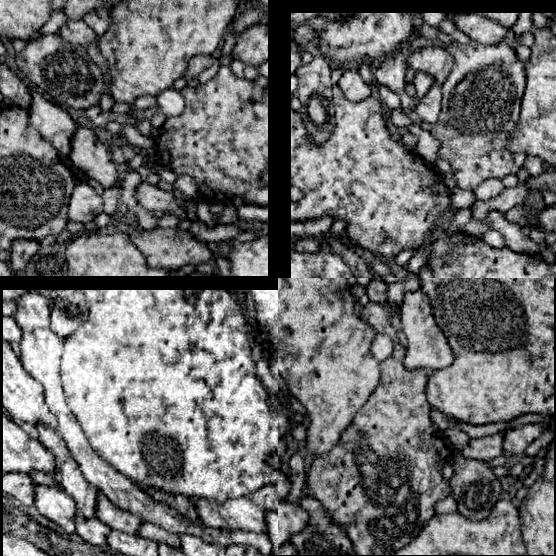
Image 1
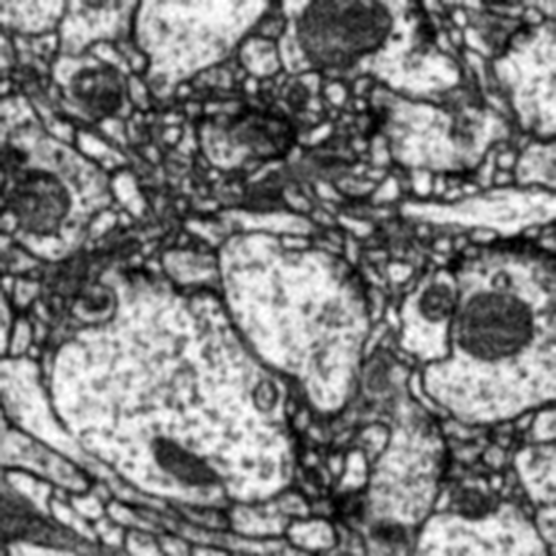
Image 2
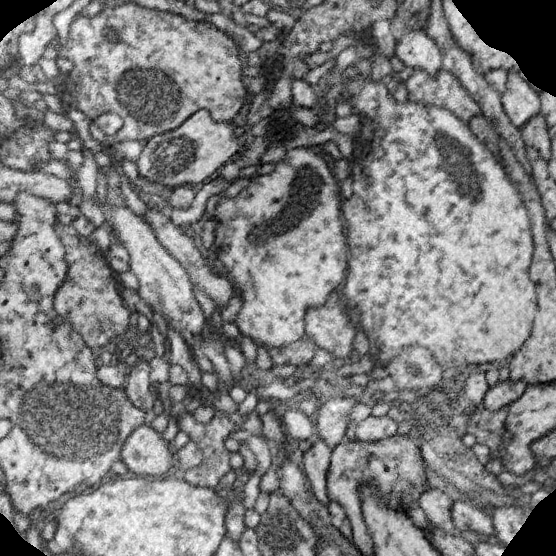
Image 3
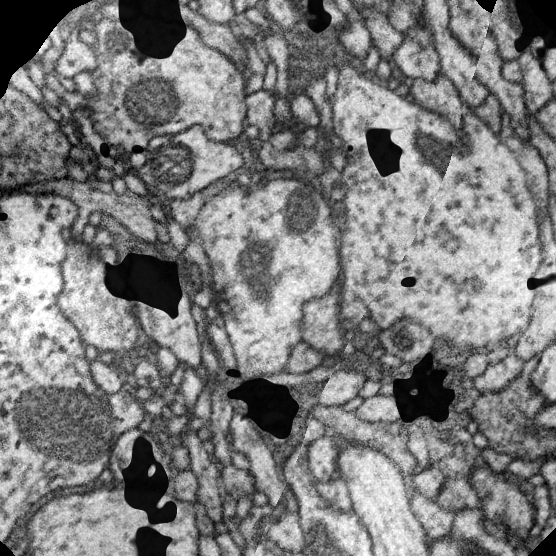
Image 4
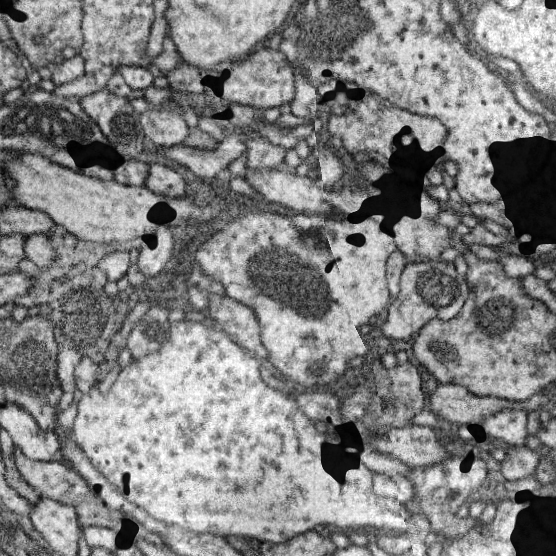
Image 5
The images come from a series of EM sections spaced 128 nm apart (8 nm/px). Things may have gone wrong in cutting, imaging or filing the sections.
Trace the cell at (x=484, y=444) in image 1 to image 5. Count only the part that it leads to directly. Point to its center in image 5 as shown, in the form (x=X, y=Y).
(x=521, y=464)

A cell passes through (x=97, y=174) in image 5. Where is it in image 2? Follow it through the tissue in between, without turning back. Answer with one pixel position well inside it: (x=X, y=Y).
(x=60, y=129)

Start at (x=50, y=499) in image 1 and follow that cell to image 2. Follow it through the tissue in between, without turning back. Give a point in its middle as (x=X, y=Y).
(x=62, y=512)

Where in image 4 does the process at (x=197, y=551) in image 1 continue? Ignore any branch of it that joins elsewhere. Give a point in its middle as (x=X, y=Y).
(x=538, y=87)

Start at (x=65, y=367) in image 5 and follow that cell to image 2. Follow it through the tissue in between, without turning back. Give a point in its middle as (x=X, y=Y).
(x=22, y=336)

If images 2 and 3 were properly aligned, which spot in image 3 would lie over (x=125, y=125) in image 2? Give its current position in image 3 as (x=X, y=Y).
(x=289, y=494)

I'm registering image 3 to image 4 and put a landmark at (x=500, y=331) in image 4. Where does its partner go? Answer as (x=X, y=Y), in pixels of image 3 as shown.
(x=497, y=337)

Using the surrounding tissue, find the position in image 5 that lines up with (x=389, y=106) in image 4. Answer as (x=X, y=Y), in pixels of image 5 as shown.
(x=327, y=506)

